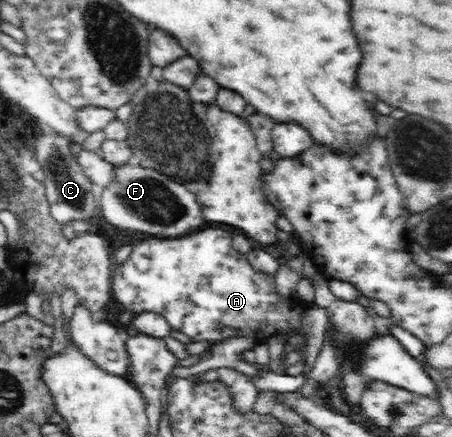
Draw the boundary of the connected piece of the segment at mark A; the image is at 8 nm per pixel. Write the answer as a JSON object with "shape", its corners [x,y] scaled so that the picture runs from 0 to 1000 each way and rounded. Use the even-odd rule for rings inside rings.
{"shape":[[[454,524],[445,533],[414,538],[414,542],[400,542],[400,547],[325,547],[325,551],[312,551],[312,556],[303,556],[294,565],[294,574],[277,602],[259,602],[254,606],[252,648],[248,650],[250,675],[254,675],[257,686],[268,698],[277,698],[281,709],[299,719],[343,714],[358,721],[369,732],[369,739],[376,739],[383,755],[400,757],[405,767],[423,771],[427,783],[493,780],[493,776],[507,776],[507,771],[555,771],[562,780],[577,780],[577,776],[608,771],[608,767],[639,767],[639,753],[662,753],[666,757],[666,725],[675,721],[670,703],[662,693],[653,693],[653,689],[635,689],[635,693],[617,689],[606,634],[580,629],[580,625],[564,620],[544,593],[544,584],[515,570],[511,547],[515,547],[515,538],[507,529],[493,529],[493,524]]]}

